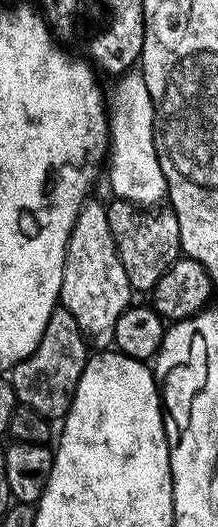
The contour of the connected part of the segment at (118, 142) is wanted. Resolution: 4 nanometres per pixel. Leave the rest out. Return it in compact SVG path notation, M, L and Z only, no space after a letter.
M129 71L119 78L116 90L110 93L110 148L106 158L106 177L112 188L112 197L122 201L132 201L141 207L156 207L168 196L166 179L162 175L162 167L156 154L156 133L154 127L154 107L150 99L150 91L144 82L144 75L139 71Z

